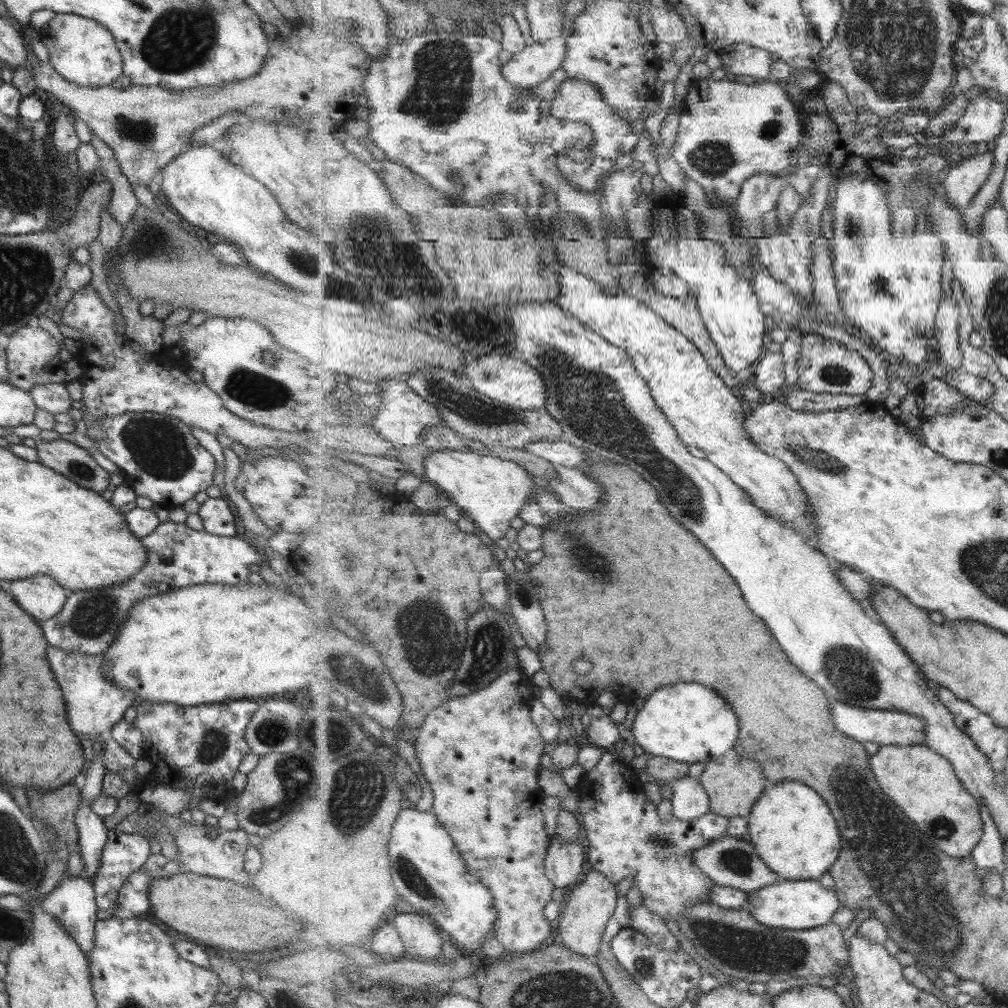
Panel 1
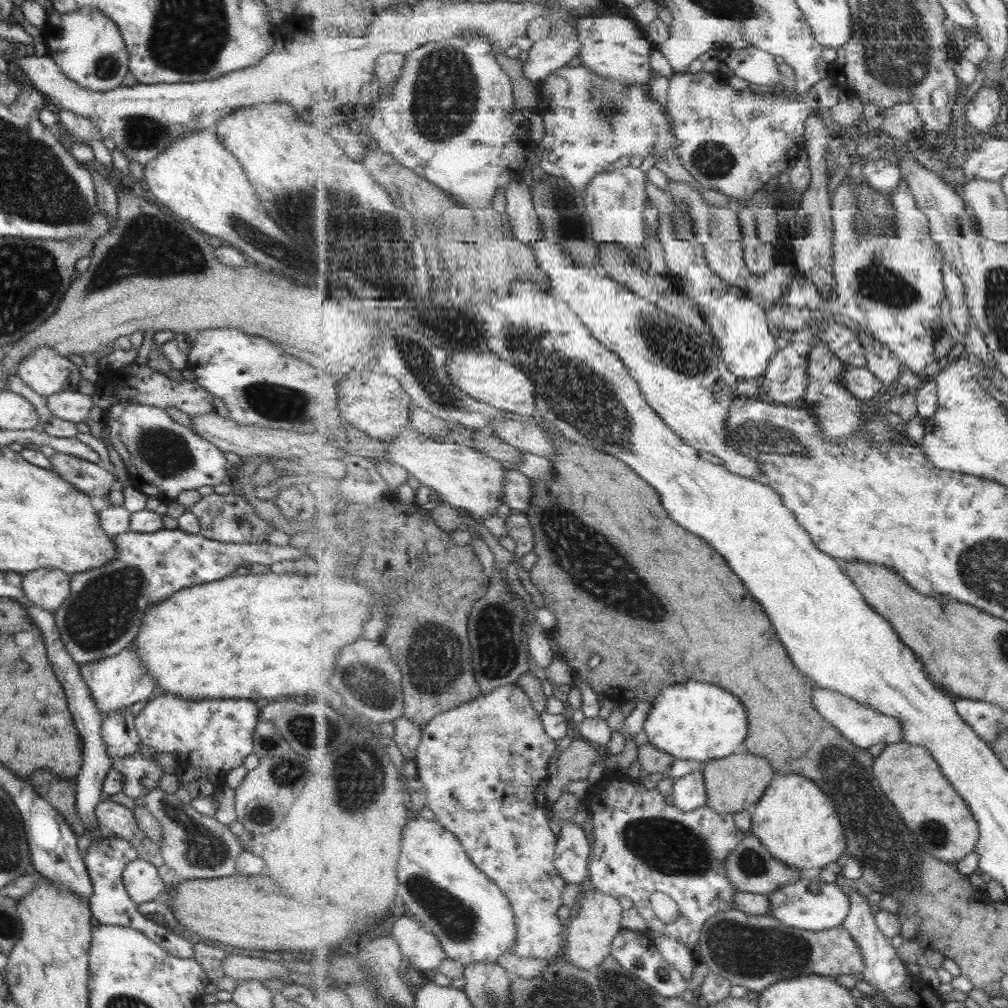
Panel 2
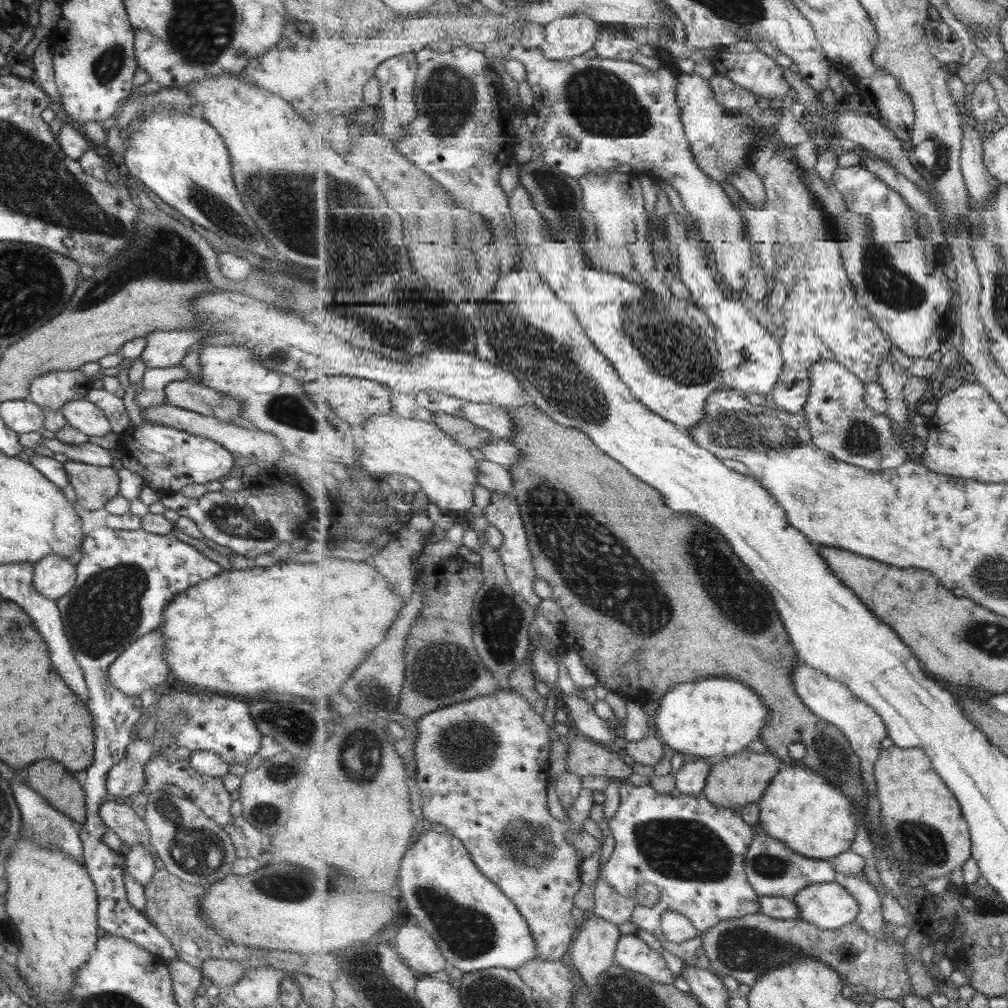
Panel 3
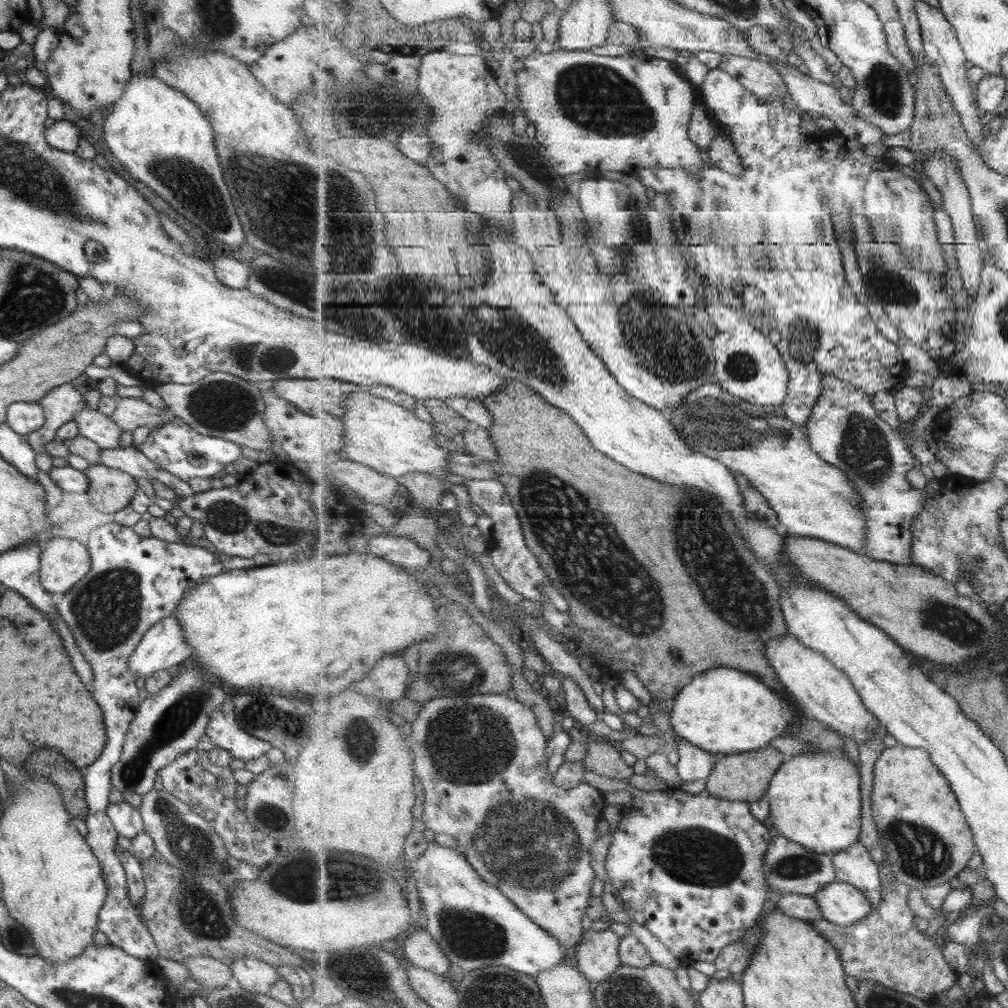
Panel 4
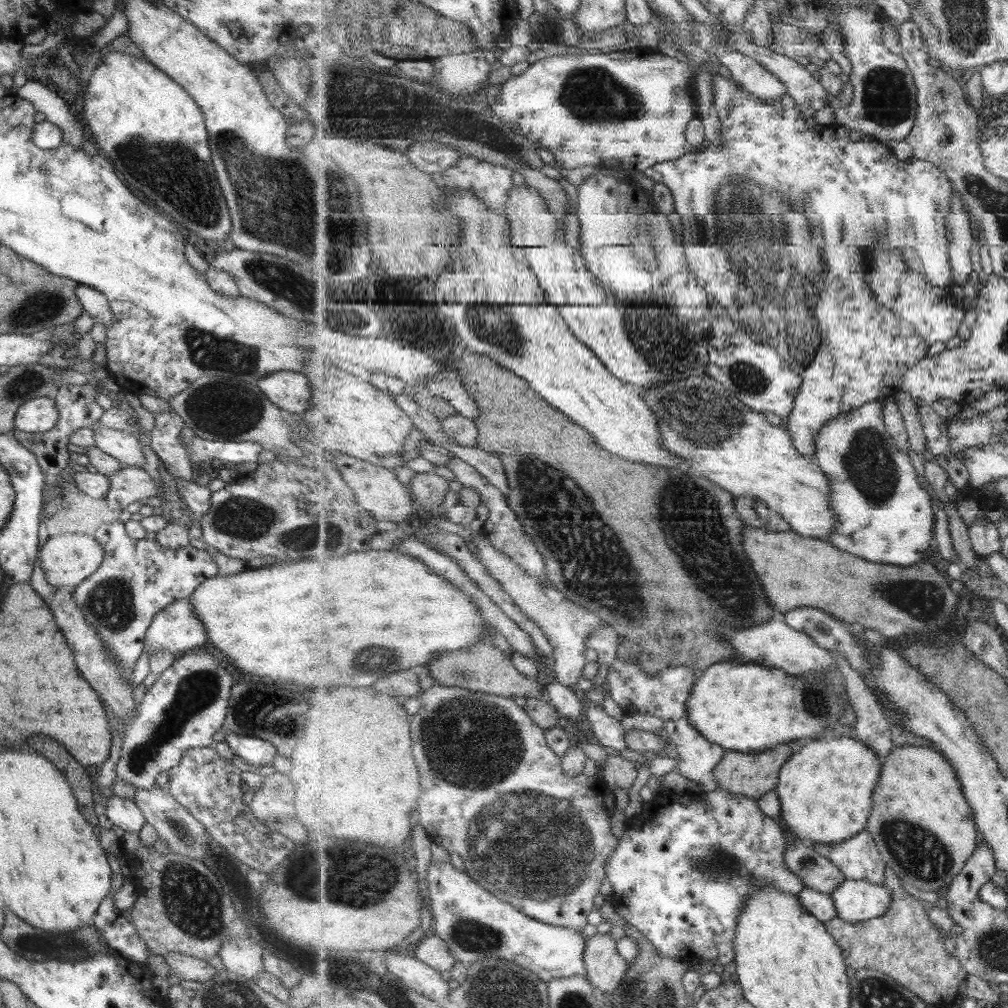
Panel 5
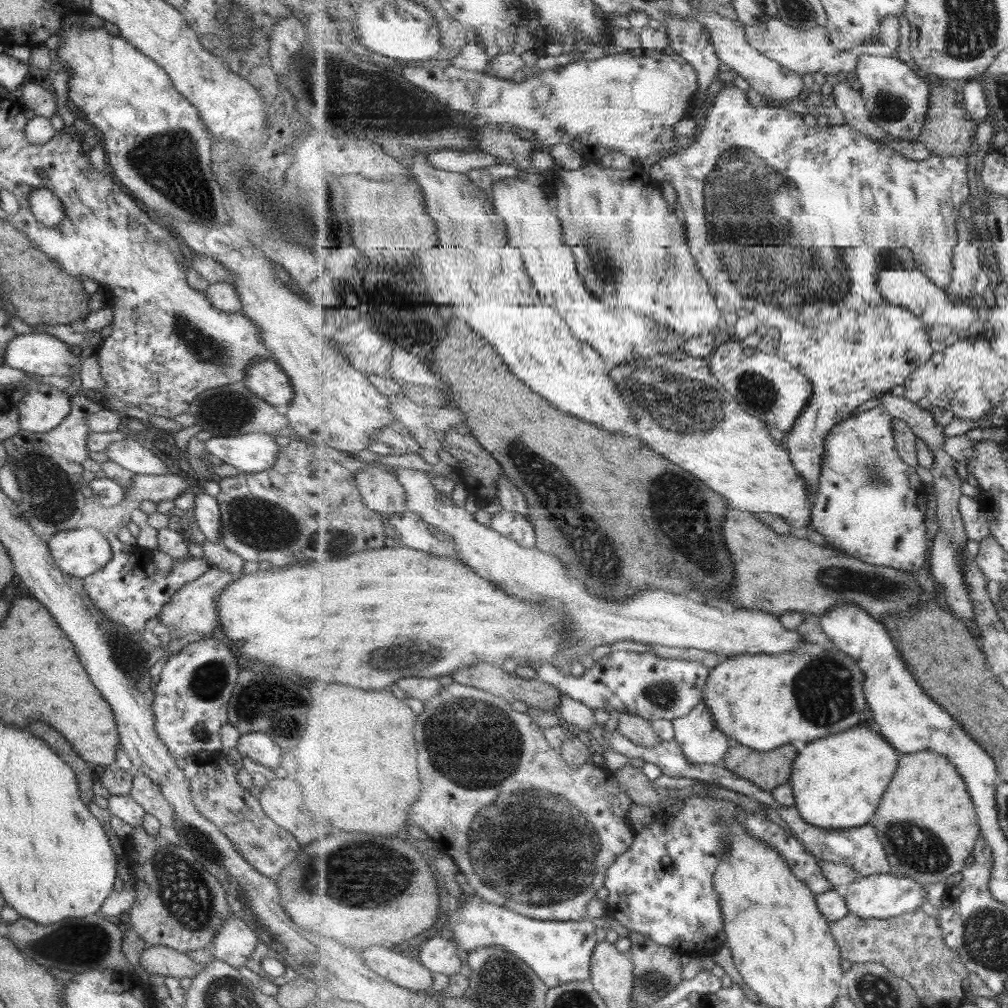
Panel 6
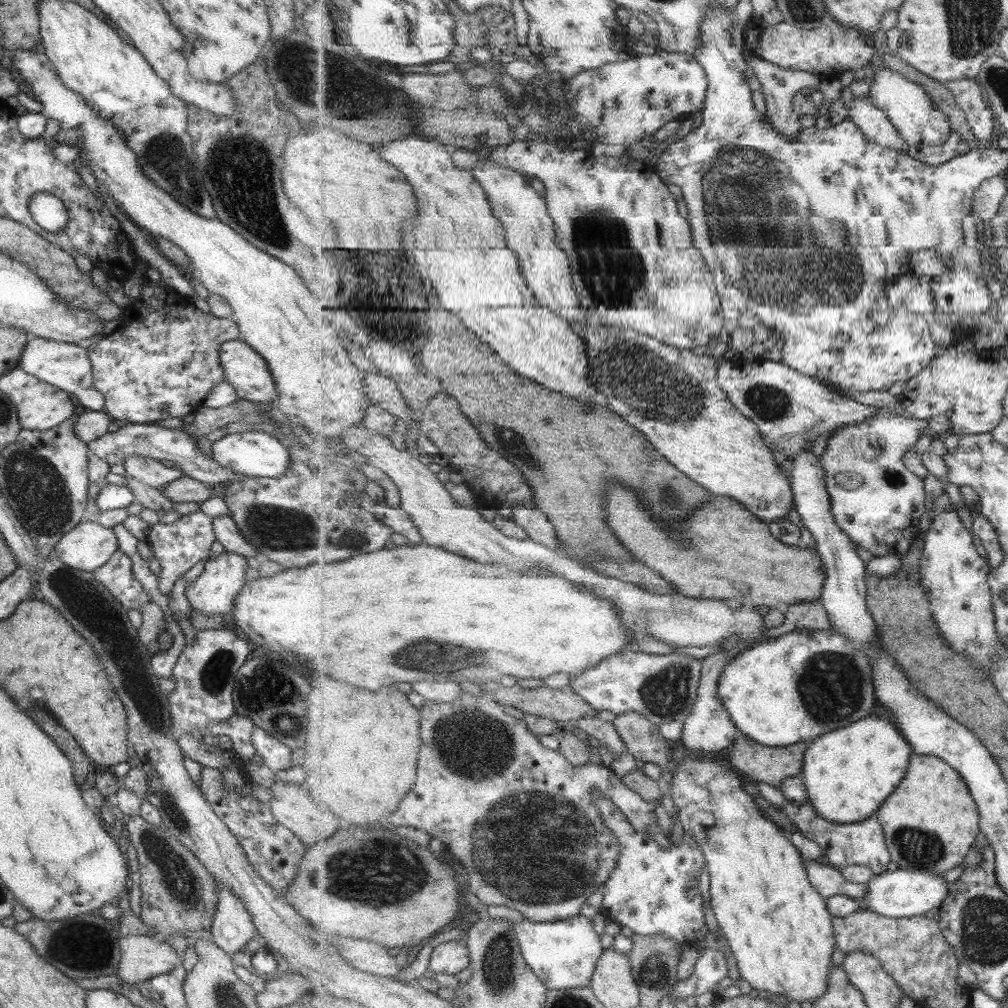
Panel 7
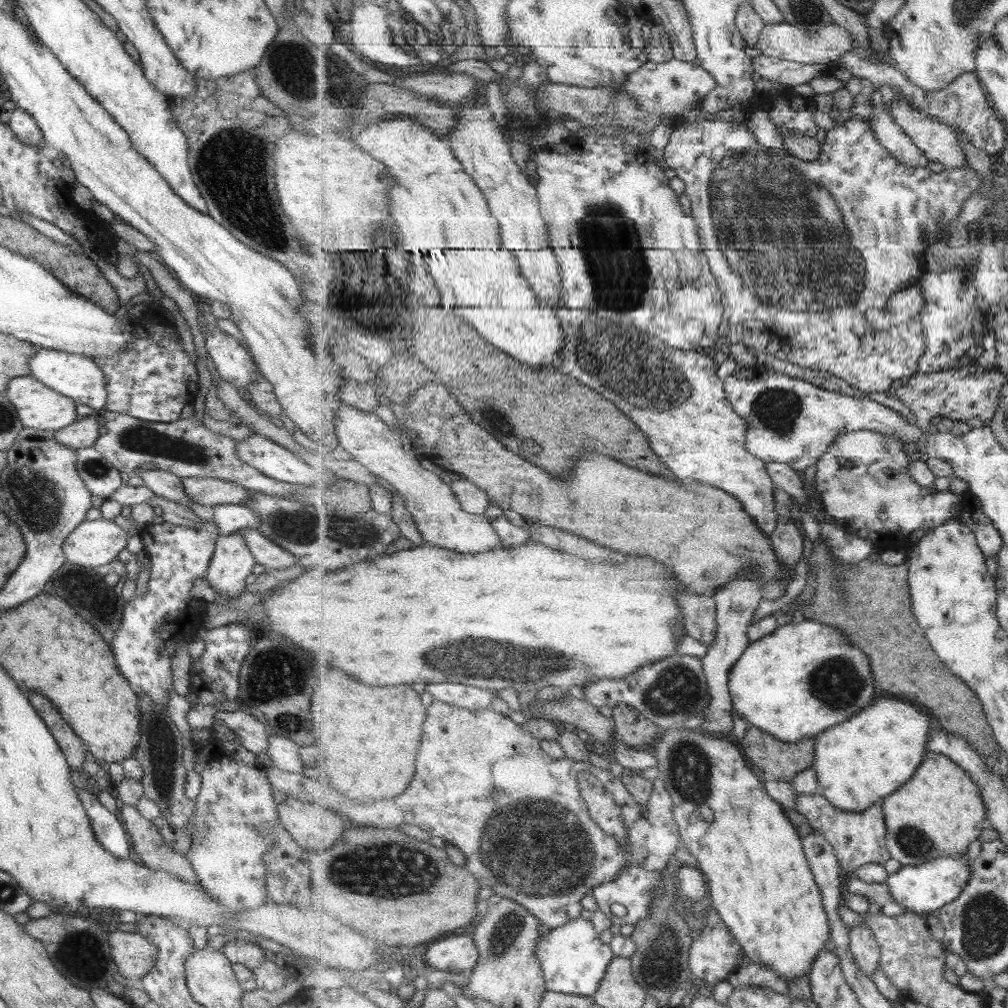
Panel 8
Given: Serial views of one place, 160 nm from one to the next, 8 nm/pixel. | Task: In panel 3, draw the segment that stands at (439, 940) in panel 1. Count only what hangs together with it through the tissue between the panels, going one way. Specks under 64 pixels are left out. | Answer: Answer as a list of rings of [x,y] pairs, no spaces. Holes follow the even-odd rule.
[[[414,923],[403,926],[395,935],[395,949],[418,975],[450,968],[446,955],[438,943],[421,925]]]

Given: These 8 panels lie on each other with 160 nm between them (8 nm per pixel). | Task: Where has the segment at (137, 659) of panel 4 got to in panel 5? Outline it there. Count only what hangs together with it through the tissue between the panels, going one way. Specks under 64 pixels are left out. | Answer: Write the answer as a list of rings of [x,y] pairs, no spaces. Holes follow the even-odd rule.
[[[189,598],[172,602],[157,612],[143,640],[148,656],[163,651],[173,655],[175,660],[206,642],[205,629],[195,618]]]

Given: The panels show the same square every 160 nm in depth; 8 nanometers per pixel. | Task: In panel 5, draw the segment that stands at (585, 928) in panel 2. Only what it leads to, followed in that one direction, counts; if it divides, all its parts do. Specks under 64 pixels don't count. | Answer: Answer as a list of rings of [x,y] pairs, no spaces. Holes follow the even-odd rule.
[[[596,933],[588,938],[585,962],[586,977],[607,995],[615,994],[630,969],[630,963],[619,954],[618,941],[610,933]]]

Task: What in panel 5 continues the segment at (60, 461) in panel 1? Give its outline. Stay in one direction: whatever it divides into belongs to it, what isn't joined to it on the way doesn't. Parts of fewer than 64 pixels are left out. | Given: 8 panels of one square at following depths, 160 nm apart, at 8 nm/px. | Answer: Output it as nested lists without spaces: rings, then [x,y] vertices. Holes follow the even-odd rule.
[[[123,466],[104,477],[109,483],[104,499],[111,510],[125,510],[132,502],[144,501],[149,496],[156,496],[158,491],[162,492],[161,486],[139,467]]]

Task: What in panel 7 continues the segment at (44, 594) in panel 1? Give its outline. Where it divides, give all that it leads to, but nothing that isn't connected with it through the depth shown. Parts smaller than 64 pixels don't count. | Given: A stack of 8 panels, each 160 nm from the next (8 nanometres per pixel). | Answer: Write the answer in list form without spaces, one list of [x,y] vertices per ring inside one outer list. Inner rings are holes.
[[[83,519],[75,528],[61,536],[61,539],[53,548],[52,556],[58,559],[65,569],[92,572],[103,566],[115,550],[118,550],[118,545],[113,530],[101,527],[96,522]]]

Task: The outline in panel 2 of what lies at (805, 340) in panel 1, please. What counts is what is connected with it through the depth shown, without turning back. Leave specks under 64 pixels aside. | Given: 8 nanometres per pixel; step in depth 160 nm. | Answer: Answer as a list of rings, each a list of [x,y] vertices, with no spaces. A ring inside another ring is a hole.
[[[845,365],[846,371],[842,374],[842,383],[857,398],[874,401],[883,394],[884,384],[867,365],[860,367]]]

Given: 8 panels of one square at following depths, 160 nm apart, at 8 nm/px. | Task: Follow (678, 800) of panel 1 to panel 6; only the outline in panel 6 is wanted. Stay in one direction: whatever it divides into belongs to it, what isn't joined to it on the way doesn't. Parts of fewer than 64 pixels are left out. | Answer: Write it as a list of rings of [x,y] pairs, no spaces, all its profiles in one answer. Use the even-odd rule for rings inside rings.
[[[704,697],[689,714],[675,719],[673,724],[674,740],[695,764],[722,764],[734,742],[715,724]]]

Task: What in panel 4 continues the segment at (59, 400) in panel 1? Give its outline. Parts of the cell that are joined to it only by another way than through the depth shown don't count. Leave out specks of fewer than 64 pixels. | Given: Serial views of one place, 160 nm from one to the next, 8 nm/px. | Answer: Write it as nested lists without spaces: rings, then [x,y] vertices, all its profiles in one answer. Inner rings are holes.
[[[80,410],[72,418],[78,434],[94,442],[98,448],[114,449],[119,447],[120,428],[108,417],[96,410]]]

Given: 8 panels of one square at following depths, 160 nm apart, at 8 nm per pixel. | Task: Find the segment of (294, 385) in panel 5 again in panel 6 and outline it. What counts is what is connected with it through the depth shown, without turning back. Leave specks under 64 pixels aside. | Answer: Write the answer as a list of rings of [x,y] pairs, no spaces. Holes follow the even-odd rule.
[[[271,358],[252,362],[244,372],[243,382],[261,400],[273,406],[289,406],[294,397],[292,384]]]

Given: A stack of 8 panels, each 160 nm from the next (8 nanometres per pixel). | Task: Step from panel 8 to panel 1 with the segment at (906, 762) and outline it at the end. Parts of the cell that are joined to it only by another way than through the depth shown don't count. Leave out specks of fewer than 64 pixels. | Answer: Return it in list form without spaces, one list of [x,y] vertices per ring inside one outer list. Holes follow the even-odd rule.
[[[779,782],[767,784],[766,791],[755,803],[748,814],[747,838],[752,841],[763,862],[778,874],[778,881],[785,880],[819,880],[838,860],[842,852],[842,840],[839,825],[835,822],[827,801],[821,798],[815,788],[809,788],[801,782]]]

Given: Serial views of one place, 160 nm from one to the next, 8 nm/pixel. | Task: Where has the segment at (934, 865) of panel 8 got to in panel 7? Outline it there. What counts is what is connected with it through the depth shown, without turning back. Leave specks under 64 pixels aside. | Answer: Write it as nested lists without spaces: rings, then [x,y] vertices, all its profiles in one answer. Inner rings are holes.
[[[897,869],[875,875],[868,883],[868,895],[864,902],[869,911],[889,918],[909,918],[924,915],[925,912],[943,906],[950,895],[950,884],[941,874],[921,870]]]

